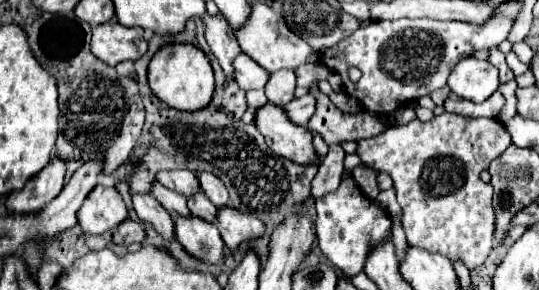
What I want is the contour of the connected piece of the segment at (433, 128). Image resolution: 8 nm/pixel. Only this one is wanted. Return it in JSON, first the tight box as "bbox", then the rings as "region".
{"bbox":[358,112,510,268],"region":[[[444,112],[434,116],[428,122],[420,122],[418,118],[410,120],[402,126],[390,126],[388,132],[376,136],[372,140],[358,142],[358,156],[370,164],[378,172],[388,172],[394,180],[394,188],[398,194],[398,204],[402,208],[402,228],[406,232],[408,244],[416,244],[426,248],[428,252],[436,252],[448,256],[452,262],[462,258],[468,268],[476,268],[484,264],[490,250],[494,248],[494,208],[492,208],[492,186],[480,180],[480,172],[488,168],[488,164],[508,148],[510,136],[504,126],[494,118],[466,118],[452,116]]]}

